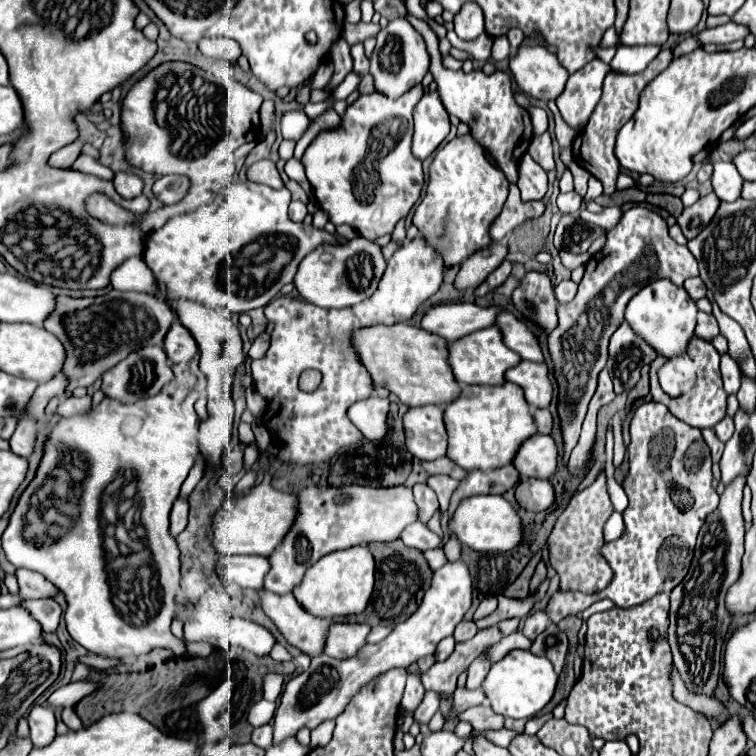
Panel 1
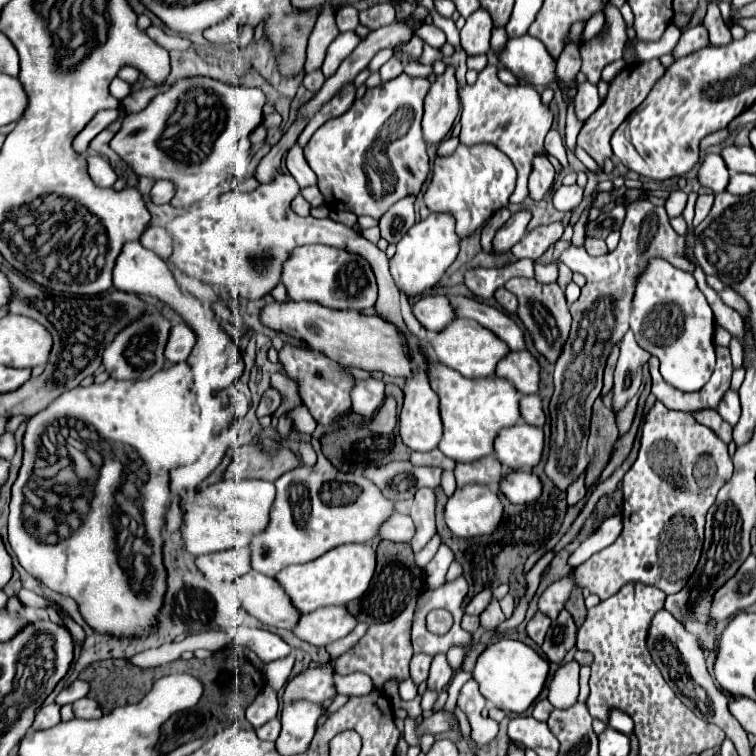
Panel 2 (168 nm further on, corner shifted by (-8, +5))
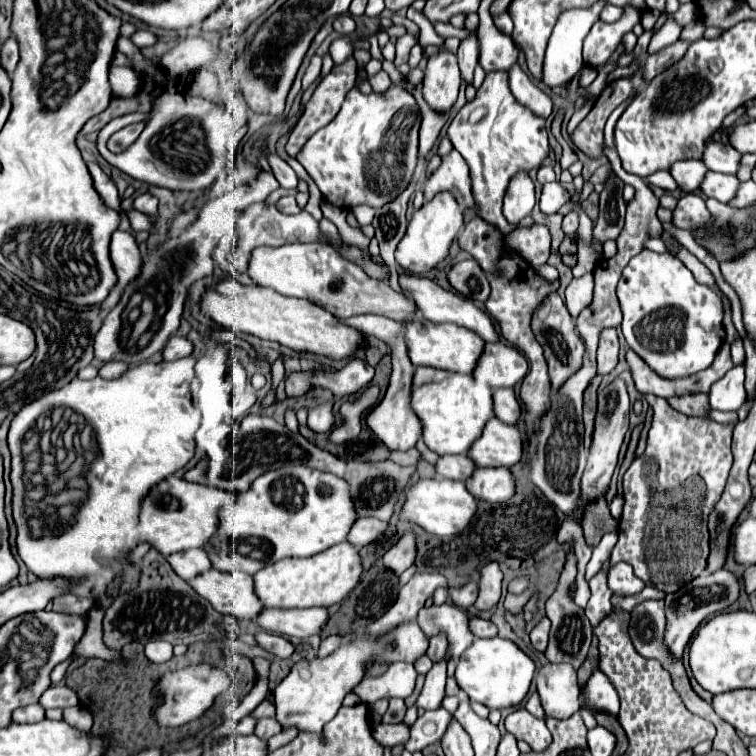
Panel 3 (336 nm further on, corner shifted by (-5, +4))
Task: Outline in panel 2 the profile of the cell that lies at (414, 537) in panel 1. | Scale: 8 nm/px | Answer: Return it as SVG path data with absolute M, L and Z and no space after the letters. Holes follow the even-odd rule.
M392 514L384 526L380 526L378 538L392 540L392 542L408 542L408 538L414 536L414 522L410 516L404 514Z

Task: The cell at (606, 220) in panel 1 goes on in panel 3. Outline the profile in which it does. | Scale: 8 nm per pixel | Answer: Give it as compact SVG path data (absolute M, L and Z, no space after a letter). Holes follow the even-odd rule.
M545 225L517 227L505 237L505 247L509 251L523 255L531 267L537 267L549 259L551 253L551 233Z

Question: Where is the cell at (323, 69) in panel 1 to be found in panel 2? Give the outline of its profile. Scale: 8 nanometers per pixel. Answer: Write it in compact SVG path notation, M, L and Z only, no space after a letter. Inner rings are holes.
M342 32L342 34L338 34L338 38L330 44L330 48L326 52L326 60L322 64L322 72L324 72L326 78L330 78L338 70L342 60L348 58L354 52L358 40L360 40L360 36L356 32Z

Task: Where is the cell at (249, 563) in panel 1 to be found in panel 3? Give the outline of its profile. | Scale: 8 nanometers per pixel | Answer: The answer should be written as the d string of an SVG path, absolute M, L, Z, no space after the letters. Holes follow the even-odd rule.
M203 549L181 551L177 555L169 555L167 559L173 565L173 569L177 571L177 575L181 575L187 581L205 573L205 571L209 571L209 569L213 569L213 565L209 561L209 553L203 551Z

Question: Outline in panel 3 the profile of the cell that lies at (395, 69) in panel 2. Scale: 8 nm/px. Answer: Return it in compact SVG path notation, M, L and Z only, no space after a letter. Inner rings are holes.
M403 35L403 37L399 37L397 39L397 57L395 57L395 67L399 67L399 65L403 65L403 63L407 63L407 59L409 59L409 51L411 51L411 47L417 43L417 37L413 37L413 35Z

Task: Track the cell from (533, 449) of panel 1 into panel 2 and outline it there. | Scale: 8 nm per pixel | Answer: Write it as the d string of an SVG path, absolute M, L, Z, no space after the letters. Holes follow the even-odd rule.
M518 422L516 426L508 426L508 430L500 430L494 442L494 456L504 468L530 470L540 462L542 448L542 428Z

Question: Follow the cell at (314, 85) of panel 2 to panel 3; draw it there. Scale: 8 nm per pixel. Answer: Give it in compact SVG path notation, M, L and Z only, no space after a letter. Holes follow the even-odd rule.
M313 55L309 67L307 67L305 75L303 75L303 89L307 89L319 77L319 73L321 73L321 57L319 55Z

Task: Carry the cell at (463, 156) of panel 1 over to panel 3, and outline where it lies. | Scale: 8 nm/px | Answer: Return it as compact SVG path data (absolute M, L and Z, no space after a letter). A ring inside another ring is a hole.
M453 149L449 155L443 157L439 169L431 173L431 177L425 183L425 201L431 201L437 193L449 191L453 193L455 201L463 209L473 209L477 203L473 199L473 189L471 189L471 175L465 159Z

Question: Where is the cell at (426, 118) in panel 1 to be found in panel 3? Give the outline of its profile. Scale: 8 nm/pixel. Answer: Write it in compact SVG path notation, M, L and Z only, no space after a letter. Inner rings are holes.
M441 47L437 55L429 57L423 79L423 97L433 111L447 113L457 101L459 85L461 71L457 65L457 57Z

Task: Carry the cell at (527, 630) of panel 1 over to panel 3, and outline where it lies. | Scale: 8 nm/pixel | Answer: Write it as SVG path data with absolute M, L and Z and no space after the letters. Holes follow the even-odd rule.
M543 617L543 619L533 627L533 631L529 633L529 635L531 635L531 643L533 643L533 647L535 647L537 651L545 651L545 647L547 647L547 637L549 637L549 627L551 627L549 619Z

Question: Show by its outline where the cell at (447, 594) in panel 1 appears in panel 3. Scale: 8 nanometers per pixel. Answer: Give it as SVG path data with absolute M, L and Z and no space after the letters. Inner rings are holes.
M449 603L423 607L417 615L417 625L427 635L427 639L439 633L447 635L453 659L457 659L475 639L467 627L467 621L467 611L461 611L457 605Z

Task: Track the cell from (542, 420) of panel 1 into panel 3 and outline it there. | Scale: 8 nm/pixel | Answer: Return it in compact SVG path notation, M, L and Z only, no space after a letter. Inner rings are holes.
M497 389L493 395L493 405L495 405L495 417L501 419L503 423L517 425L521 419L521 405L513 389Z

